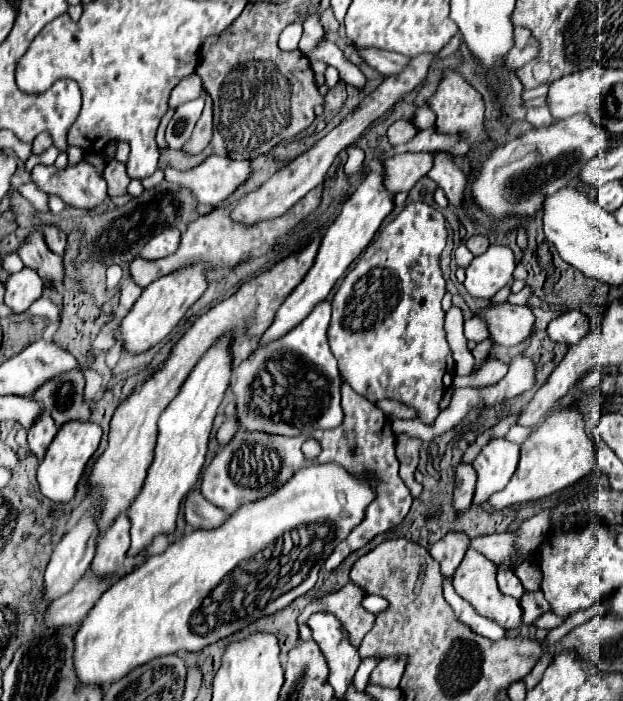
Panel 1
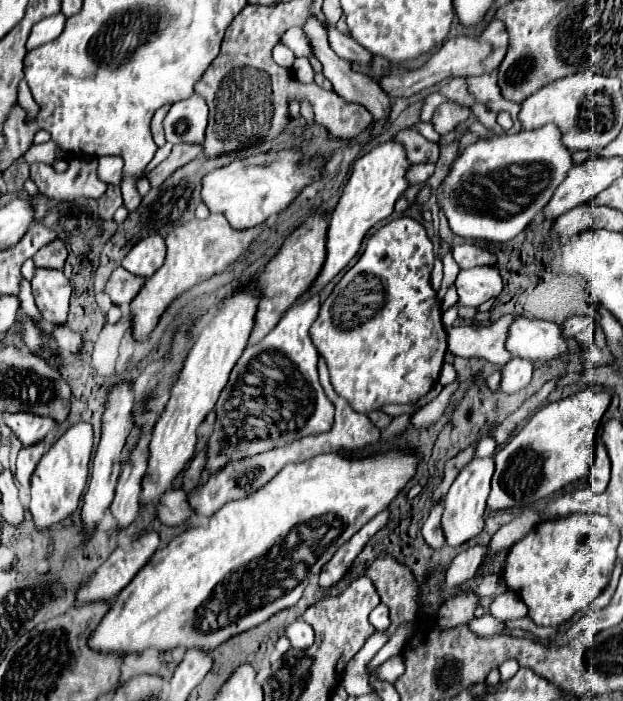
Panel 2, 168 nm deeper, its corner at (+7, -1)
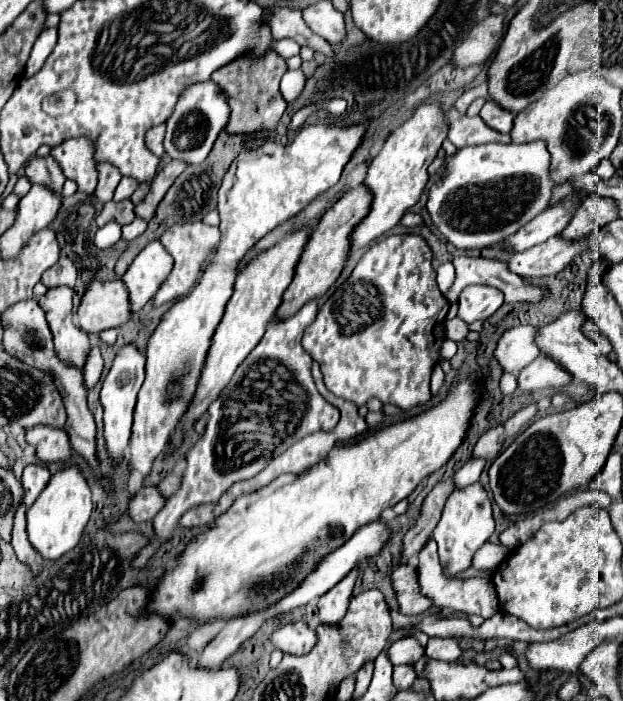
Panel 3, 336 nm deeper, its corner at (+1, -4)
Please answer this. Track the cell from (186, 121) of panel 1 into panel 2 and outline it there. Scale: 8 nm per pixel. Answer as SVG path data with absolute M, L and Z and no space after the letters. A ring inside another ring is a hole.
M194 93L192 97L178 101L170 107L164 119L166 141L172 145L202 143L206 125L208 125L208 105L204 97Z

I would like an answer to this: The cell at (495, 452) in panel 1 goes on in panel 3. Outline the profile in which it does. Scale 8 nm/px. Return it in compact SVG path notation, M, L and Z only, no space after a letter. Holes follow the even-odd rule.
M478 482L478 484L470 484L468 488L460 488L460 490L452 492L444 504L442 518L432 534L432 538L438 542L438 554L440 554L444 574L458 574L458 572L466 570L472 562L474 552L482 544L488 542L492 532L494 532L492 502L490 502L484 486Z

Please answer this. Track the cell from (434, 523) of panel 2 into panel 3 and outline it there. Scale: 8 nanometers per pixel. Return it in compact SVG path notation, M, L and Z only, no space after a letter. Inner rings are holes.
M428 540L428 544L420 550L418 576L420 576L422 594L430 596L434 606L438 606L442 610L480 614L484 618L490 618L500 610L498 596L496 596L496 586L492 584L490 578L473 577L466 580L448 580L448 578L444 578L444 574L440 572L440 558L438 558L438 552L436 552L436 540Z

